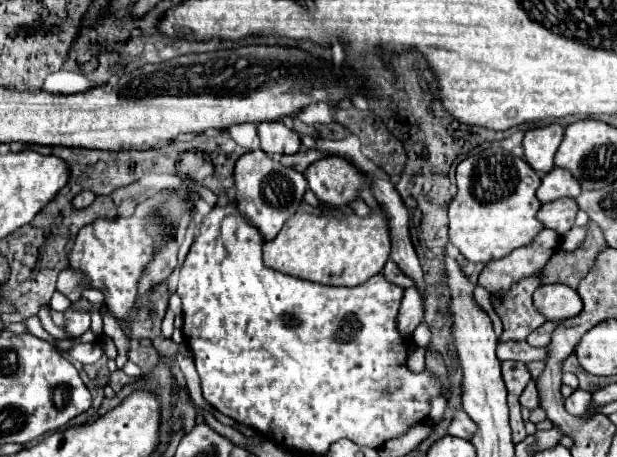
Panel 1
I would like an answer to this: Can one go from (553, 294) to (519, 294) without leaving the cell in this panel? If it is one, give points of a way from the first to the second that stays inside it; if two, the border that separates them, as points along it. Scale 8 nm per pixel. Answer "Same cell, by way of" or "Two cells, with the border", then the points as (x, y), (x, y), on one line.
Two cells, with the border (541, 284), (536, 289), (536, 291), (534, 291), (533, 304), (536, 306), (536, 309), (539, 312), (541, 312), (542, 315), (546, 316), (547, 320)

